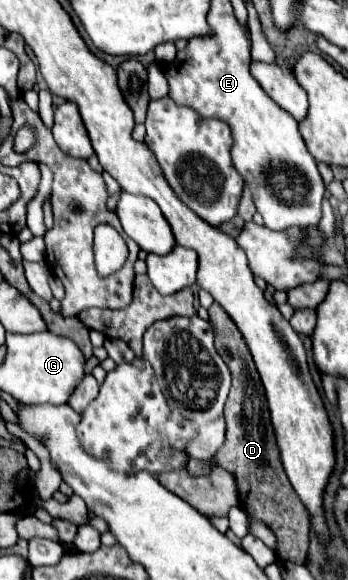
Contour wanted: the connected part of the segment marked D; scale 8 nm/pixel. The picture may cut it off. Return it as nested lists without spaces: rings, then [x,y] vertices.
[[[213,304],[209,308],[209,322],[215,332],[215,348],[223,356],[225,364],[231,370],[233,386],[225,404],[225,420],[227,420],[227,440],[223,448],[215,454],[215,462],[199,464],[197,460],[189,460],[187,468],[189,474],[207,474],[211,466],[223,466],[227,468],[239,486],[241,502],[245,502],[249,494],[249,508],[245,512],[249,516],[255,516],[263,520],[277,536],[279,554],[283,560],[303,564],[309,548],[309,524],[307,524],[307,512],[303,512],[303,504],[299,504],[299,496],[295,496],[295,490],[291,488],[281,460],[279,460],[279,448],[275,444],[275,436],[271,432],[271,420],[267,412],[267,400],[263,392],[263,384],[259,380],[257,368],[251,360],[251,354],[247,352],[247,346],[243,344],[243,336],[239,336],[235,324],[231,324],[227,312]]]

